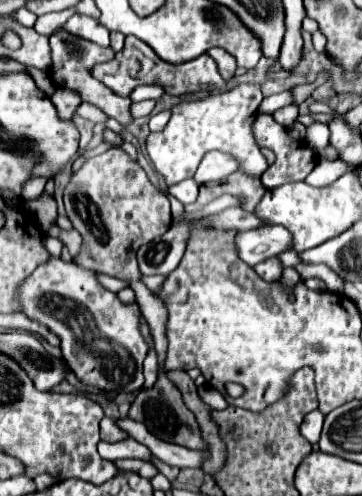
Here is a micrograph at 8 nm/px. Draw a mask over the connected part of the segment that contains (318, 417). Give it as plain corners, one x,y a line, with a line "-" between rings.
316,409
312,413
308,413
308,417
304,417
302,425
300,425
300,433
306,437
306,441
310,445
316,445
320,439
320,431
322,431
322,423
324,423
324,415

